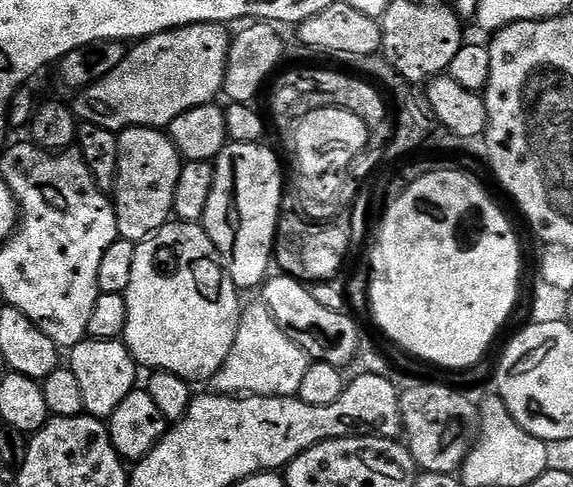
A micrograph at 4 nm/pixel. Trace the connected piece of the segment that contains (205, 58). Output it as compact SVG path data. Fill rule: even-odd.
M191 24L148 36L128 48L128 56L122 66L118 66L118 70L110 70L106 78L94 82L77 95L80 97L74 103L74 111L83 123L97 124L117 134L125 128L167 129L168 124L178 118L178 114L186 114L186 110L211 104L217 99L216 95L219 97L223 93L231 45L229 29L222 24Z

